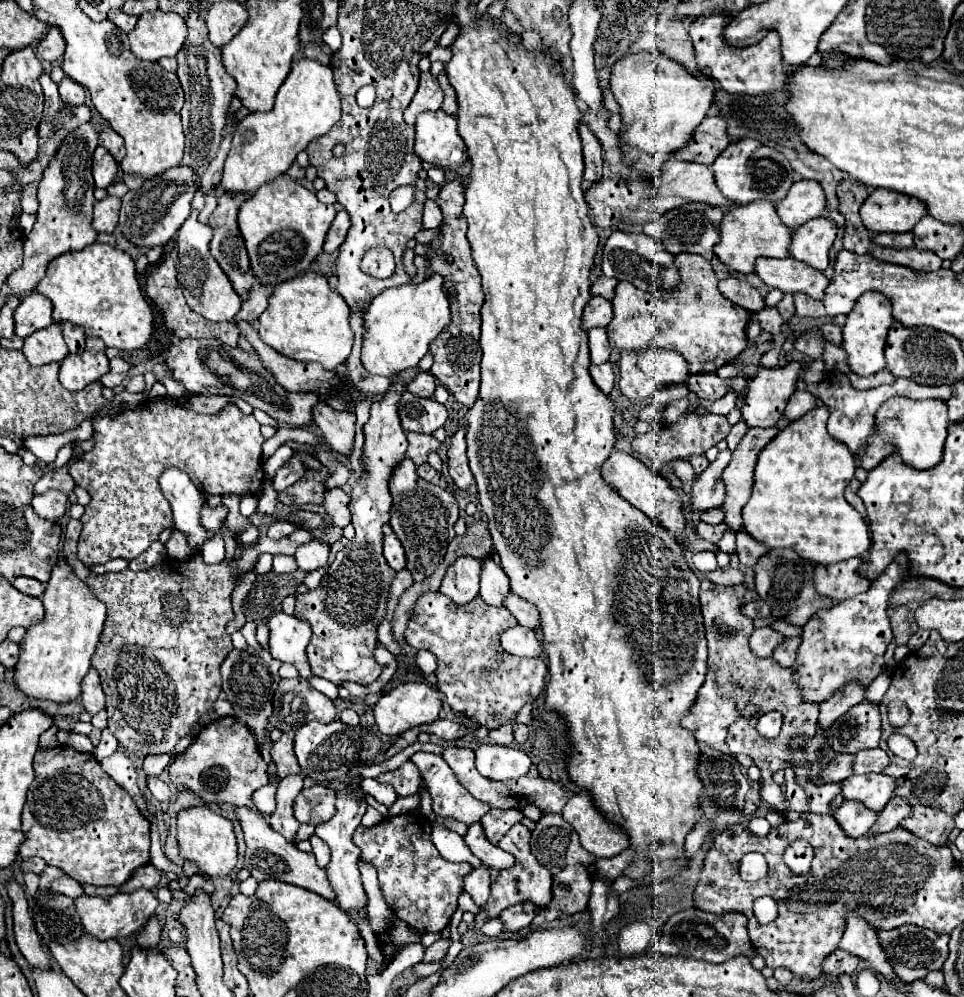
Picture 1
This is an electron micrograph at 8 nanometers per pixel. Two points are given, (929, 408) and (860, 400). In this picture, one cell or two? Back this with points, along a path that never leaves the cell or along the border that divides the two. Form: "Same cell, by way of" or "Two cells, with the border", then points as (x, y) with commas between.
Two cells, with the border (876, 426), (876, 413), (882, 405)

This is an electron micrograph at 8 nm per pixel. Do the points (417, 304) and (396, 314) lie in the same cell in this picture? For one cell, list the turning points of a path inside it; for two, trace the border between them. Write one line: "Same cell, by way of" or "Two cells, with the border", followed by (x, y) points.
Same cell, by way of (407, 314)

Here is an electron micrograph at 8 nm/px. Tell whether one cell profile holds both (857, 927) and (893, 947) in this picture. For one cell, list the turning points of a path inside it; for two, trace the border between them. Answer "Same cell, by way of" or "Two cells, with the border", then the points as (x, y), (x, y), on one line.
Two cells, with the border (877, 930), (878, 941), (884, 953), (888, 956), (888, 961), (894, 973), (901, 979), (903, 984)

